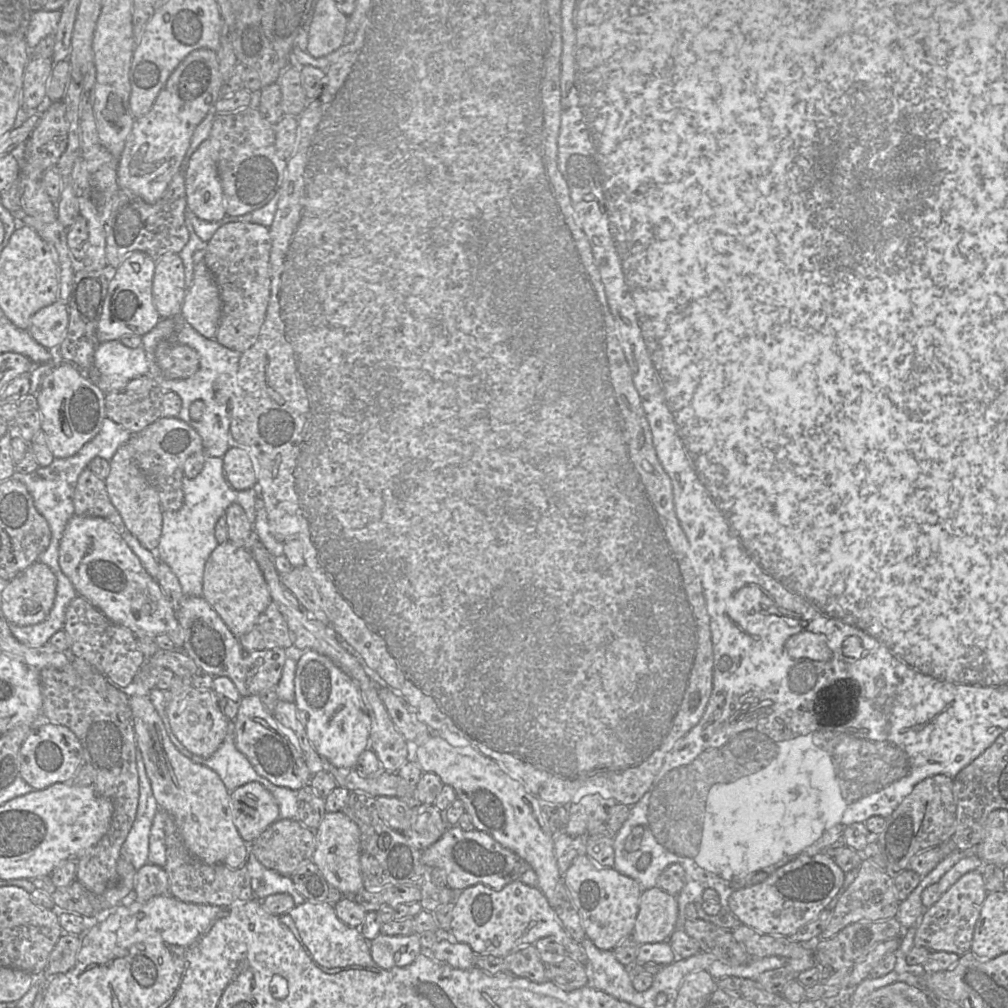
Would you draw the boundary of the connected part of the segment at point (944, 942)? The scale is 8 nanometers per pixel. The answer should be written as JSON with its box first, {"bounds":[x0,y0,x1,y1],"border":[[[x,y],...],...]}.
{"bounds":[914,870,988,956],"border":[[[980,870],[964,874],[941,898],[925,911],[914,937],[914,946],[930,951],[949,952],[959,956],[971,951],[976,922],[988,891]]]}

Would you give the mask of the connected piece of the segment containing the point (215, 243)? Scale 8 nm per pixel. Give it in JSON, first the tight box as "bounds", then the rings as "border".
{"bounds":[204,222,271,352],"border":[[[230,222],[207,242],[204,262],[219,289],[221,313],[215,340],[222,346],[244,352],[256,341],[265,319],[271,294],[269,227],[253,222]]]}

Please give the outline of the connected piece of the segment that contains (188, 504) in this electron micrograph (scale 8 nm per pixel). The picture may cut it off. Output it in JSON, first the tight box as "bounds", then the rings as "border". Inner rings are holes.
{"bounds":[156,456,259,596],"border":[[[206,456],[201,472],[193,479],[183,478],[184,503],[177,511],[163,511],[163,525],[156,556],[176,575],[185,596],[202,596],[203,574],[207,559],[219,545],[215,526],[233,503],[244,510],[253,525],[256,518],[255,502],[259,497],[257,486],[238,491],[227,482],[222,458]]]}

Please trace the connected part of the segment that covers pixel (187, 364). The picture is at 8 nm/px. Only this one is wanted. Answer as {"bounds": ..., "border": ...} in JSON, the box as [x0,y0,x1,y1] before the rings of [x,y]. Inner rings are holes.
{"bounds":[155,341,199,380],"border":[[[176,341],[159,343],[155,349],[155,361],[161,374],[171,380],[189,378],[199,368],[197,352]]]}

